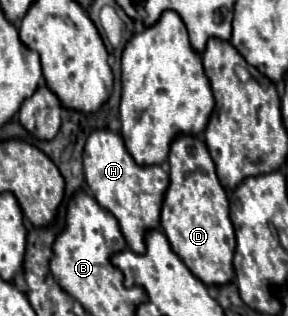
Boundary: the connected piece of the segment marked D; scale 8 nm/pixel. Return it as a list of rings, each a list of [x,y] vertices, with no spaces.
[[[180,134],[170,144],[170,186],[164,194],[160,226],[166,234],[172,250],[182,262],[208,286],[226,284],[234,278],[232,256],[234,256],[234,226],[228,216],[228,196],[222,188],[214,162],[208,154],[206,144],[194,134]]]

